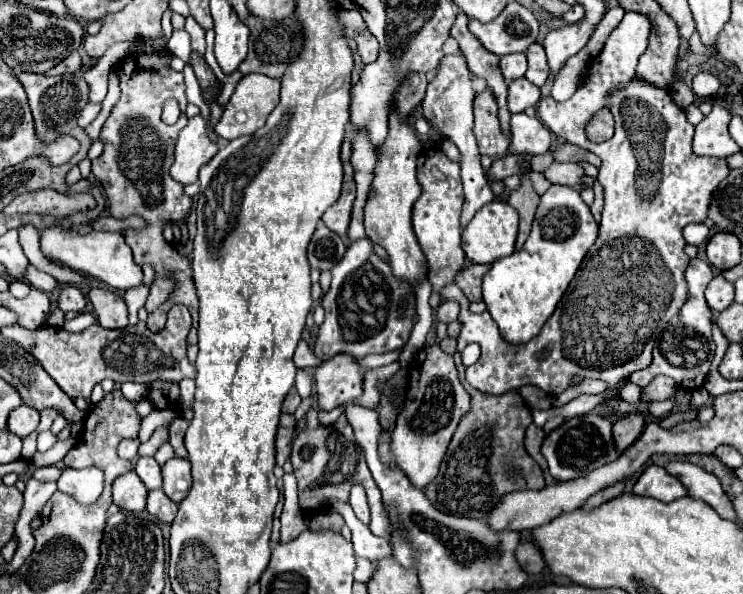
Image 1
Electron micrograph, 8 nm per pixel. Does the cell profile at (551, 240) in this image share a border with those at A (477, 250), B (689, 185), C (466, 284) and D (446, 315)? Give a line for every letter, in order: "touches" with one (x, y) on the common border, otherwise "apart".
A: touches (503, 257)
B: touches (556, 304)
C: touches (482, 282)
D: apart

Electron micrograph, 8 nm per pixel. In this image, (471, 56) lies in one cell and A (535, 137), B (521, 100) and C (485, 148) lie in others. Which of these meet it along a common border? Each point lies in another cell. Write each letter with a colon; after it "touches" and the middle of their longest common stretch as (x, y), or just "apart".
A: touches (510, 126)
B: touches (506, 98)
C: touches (498, 112)

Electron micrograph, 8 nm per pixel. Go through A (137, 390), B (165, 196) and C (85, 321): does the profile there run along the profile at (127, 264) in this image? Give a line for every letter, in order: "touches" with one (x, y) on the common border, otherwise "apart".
A: apart
B: touches (131, 250)
C: apart

